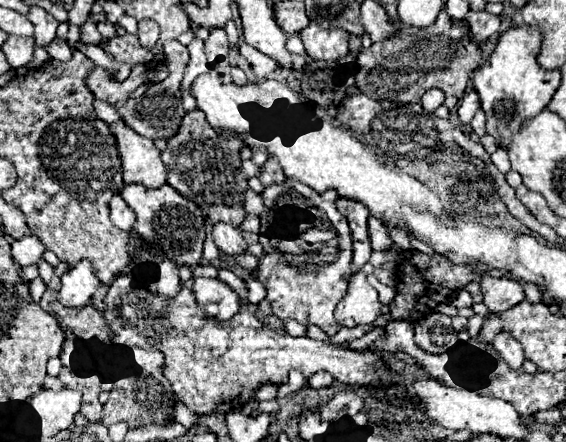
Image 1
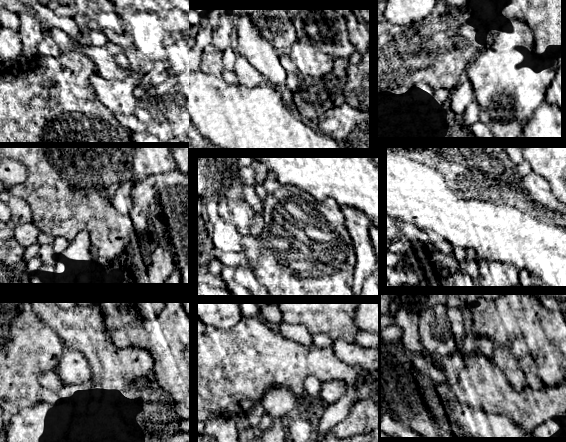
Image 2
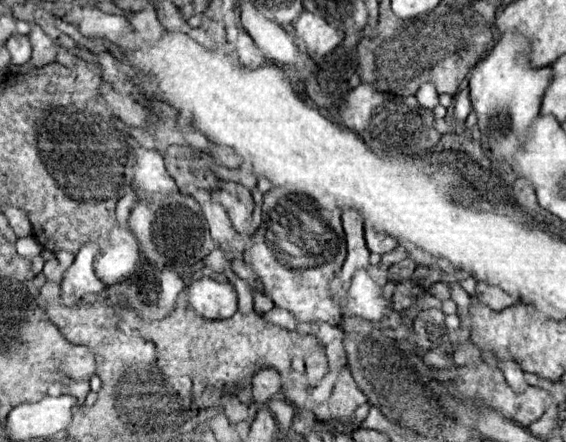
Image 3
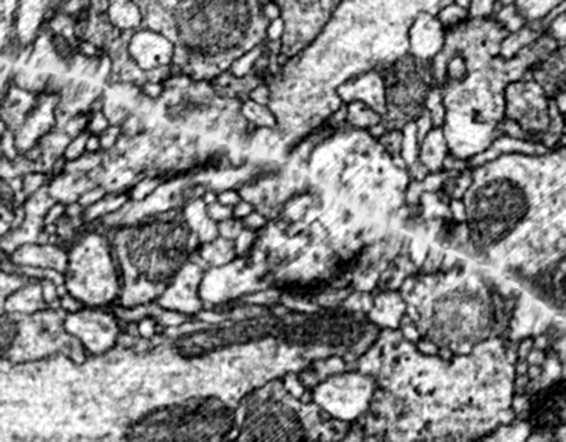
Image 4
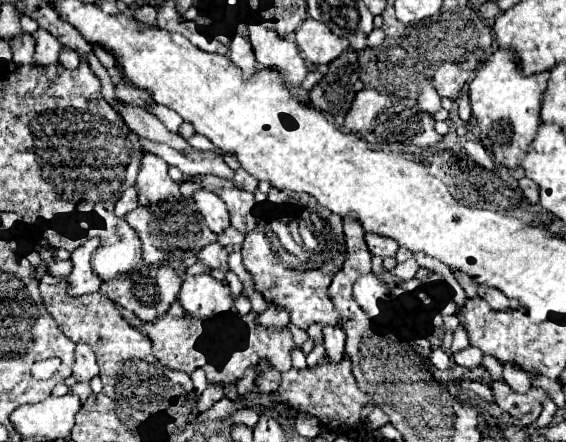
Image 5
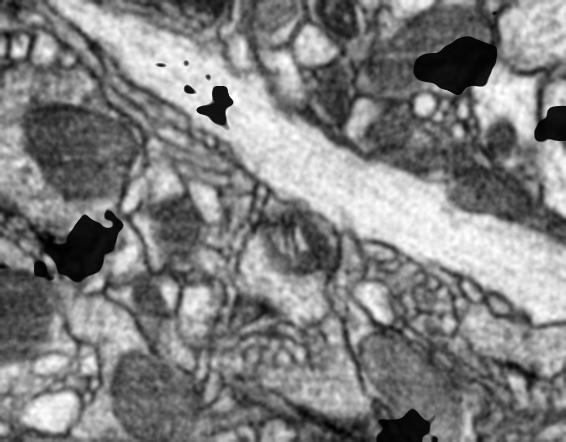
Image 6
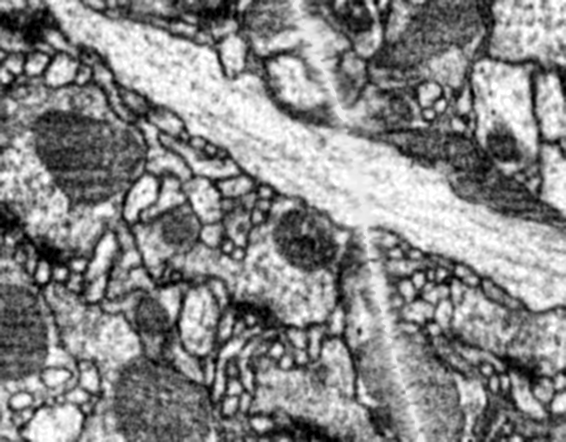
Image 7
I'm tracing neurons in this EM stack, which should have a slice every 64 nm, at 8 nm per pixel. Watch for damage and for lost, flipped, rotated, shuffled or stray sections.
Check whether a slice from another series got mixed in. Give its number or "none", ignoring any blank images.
4

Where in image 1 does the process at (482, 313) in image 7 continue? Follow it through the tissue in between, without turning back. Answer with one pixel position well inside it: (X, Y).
(548, 336)

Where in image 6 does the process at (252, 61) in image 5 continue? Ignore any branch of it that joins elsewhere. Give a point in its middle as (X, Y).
(239, 54)

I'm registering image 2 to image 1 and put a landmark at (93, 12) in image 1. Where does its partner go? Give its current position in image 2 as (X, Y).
(81, 8)

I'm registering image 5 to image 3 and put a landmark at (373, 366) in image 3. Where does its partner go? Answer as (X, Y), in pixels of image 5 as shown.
(376, 367)

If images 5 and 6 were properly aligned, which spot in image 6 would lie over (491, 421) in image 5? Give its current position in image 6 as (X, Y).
(488, 420)

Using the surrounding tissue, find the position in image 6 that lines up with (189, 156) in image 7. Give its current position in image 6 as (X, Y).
(189, 150)

